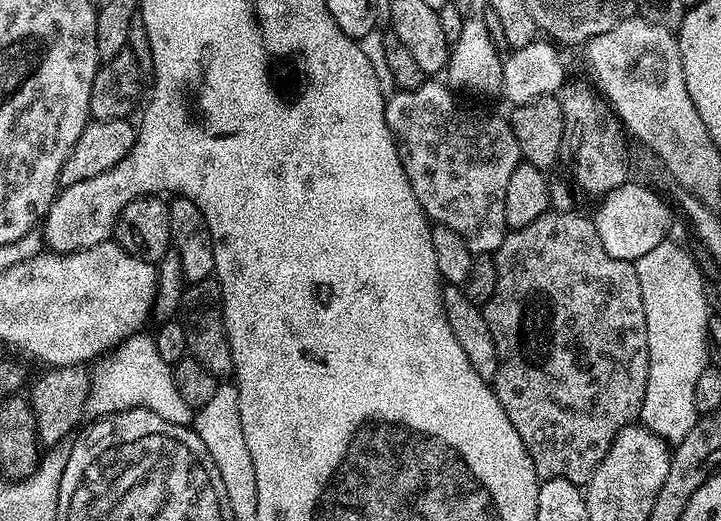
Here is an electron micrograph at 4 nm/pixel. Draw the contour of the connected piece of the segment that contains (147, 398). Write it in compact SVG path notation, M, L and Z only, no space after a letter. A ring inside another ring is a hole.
M137 334L120 341L111 355L100 362L100 369L91 375L87 411L92 411L93 417L103 418L114 412L145 408L158 414L158 418L166 418L166 422L191 425L194 409L186 406L182 394L178 394L178 386L174 386L173 365L162 362L155 339L144 335Z

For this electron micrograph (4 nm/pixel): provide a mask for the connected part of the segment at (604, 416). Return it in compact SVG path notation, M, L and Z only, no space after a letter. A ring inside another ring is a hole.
M549 210L542 218L534 218L530 226L509 231L504 237L502 246L494 253L496 262L496 285L494 294L482 305L486 318L486 326L490 326L490 334L494 338L494 346L498 350L498 370L494 381L494 391L498 402L502 402L502 410L506 410L506 418L510 418L510 426L518 430L518 438L522 438L522 446L530 454L534 462L536 479L543 482L562 478L566 482L587 485L593 470L606 458L614 438L622 429L627 428L640 415L640 407L646 394L646 378L650 370L650 350L646 338L646 310L642 306L642 286L638 286L638 274L635 263L631 260L610 258L602 247L602 238L598 238L598 230L591 219L579 216L576 210Z

